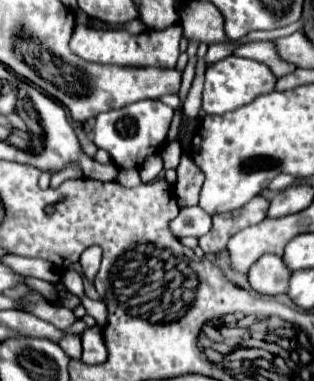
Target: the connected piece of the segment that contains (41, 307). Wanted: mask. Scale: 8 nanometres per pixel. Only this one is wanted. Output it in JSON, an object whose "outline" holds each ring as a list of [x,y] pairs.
{"outline":[[[38,302],[38,308],[36,304],[32,306],[32,314],[36,314],[38,318],[42,320],[48,320],[52,322],[56,328],[60,330],[68,330],[78,318],[74,316],[72,310],[68,310],[66,306],[56,306],[56,304],[46,304],[46,302]]]}

